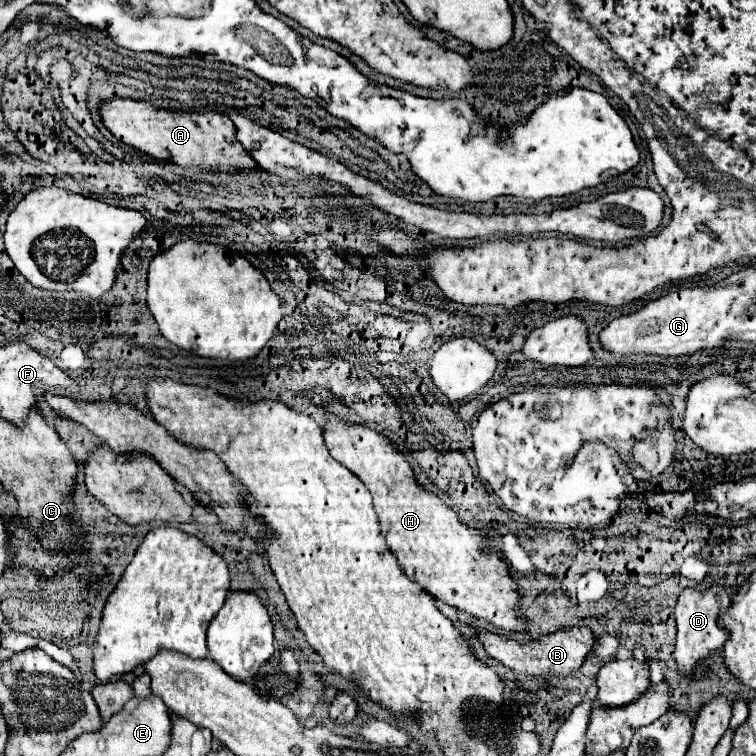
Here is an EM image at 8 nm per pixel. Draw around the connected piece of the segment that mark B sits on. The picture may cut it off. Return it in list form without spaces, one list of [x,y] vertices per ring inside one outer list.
[[[588,627],[564,629],[564,631],[558,631],[554,635],[534,639],[532,643],[526,643],[526,645],[522,645],[518,641],[512,641],[512,639],[506,639],[506,637],[500,637],[500,635],[494,635],[494,633],[488,633],[488,631],[478,631],[478,637],[484,643],[486,653],[492,659],[504,663],[514,673],[528,675],[528,677],[542,677],[542,679],[568,677],[568,675],[578,673],[578,669],[584,665],[586,657],[590,655],[590,651],[596,643],[594,633]]]

